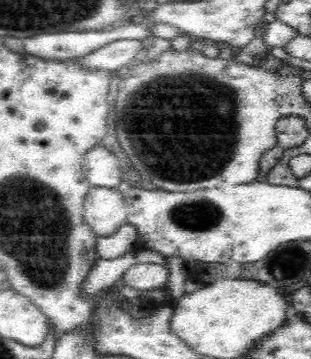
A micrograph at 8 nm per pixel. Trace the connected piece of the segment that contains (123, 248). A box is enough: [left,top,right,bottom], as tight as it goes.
[95,223,138,259]

